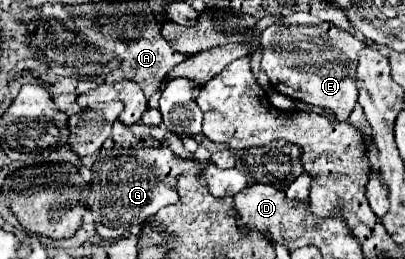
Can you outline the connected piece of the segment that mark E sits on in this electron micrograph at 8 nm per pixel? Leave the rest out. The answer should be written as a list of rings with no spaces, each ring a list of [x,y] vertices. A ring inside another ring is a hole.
[[[273,23],[261,35],[261,69],[267,73],[273,89],[285,97],[305,101],[329,109],[337,121],[347,121],[357,103],[355,69],[359,63],[359,51],[363,41],[357,41],[351,33],[331,25],[283,25]],[[347,55],[347,63],[343,57]]]

